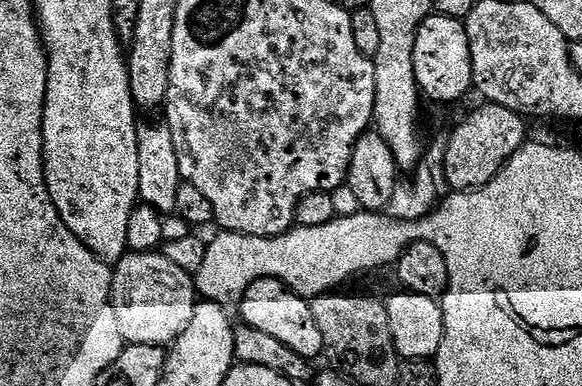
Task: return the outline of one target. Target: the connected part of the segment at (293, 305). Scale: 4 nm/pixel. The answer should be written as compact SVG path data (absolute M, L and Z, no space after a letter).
M263 278L251 282L251 286L247 286L241 295L239 311L243 323L255 330L263 330L263 334L283 342L283 346L291 346L291 350L295 350L295 354L304 360L316 361L316 356L320 357L325 351L323 334L315 322L315 314L311 314L310 301L291 291L282 280Z

